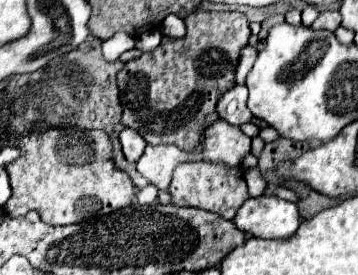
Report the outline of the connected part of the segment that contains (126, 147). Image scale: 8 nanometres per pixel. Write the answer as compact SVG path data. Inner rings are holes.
M124 129L120 133L120 145L122 145L126 161L136 163L140 159L140 155L142 155L144 147L146 147L146 141L138 133L134 133L132 129Z

